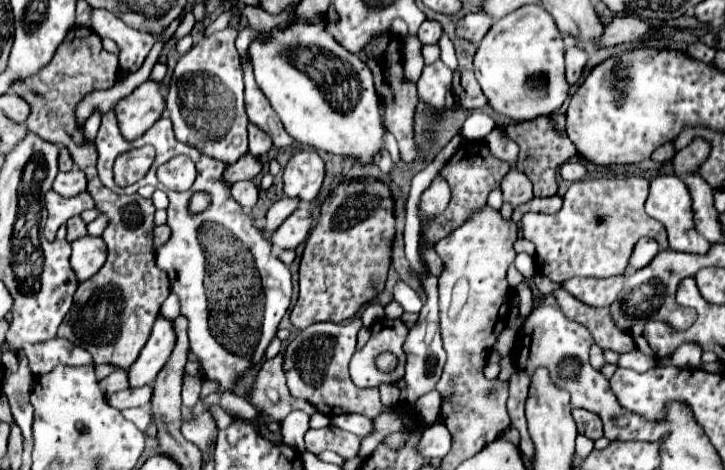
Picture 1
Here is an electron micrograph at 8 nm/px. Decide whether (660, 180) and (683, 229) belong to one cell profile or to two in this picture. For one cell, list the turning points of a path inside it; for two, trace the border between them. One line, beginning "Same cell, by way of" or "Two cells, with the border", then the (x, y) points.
Same cell, by way of (683, 223)

